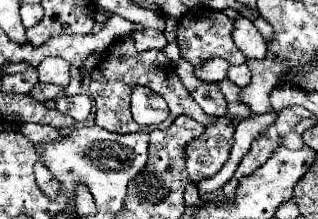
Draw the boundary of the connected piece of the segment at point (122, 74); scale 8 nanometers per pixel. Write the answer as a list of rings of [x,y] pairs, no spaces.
[[[129,36],[119,38],[111,44],[107,54],[97,62],[95,70],[91,72],[91,100],[95,102],[95,124],[99,128],[117,132],[117,134],[129,134],[129,132],[145,132],[149,130],[149,126],[139,126],[133,118],[131,118],[131,110],[129,110],[129,102],[131,102],[131,92],[135,86],[147,86],[153,92],[161,94],[165,98],[165,102],[169,104],[169,118],[161,124],[157,124],[159,128],[169,128],[173,124],[173,120],[179,114],[191,114],[197,122],[201,122],[203,126],[215,122],[213,116],[207,116],[199,104],[191,98],[191,94],[187,92],[187,88],[181,84],[175,66],[171,62],[167,62],[165,54],[161,50],[147,50],[147,52],[137,52],[134,56],[134,42]]]

